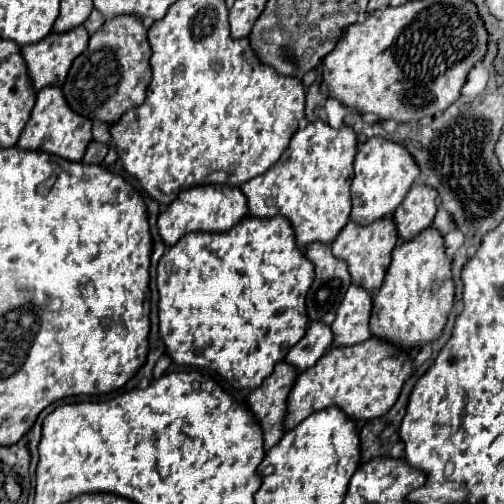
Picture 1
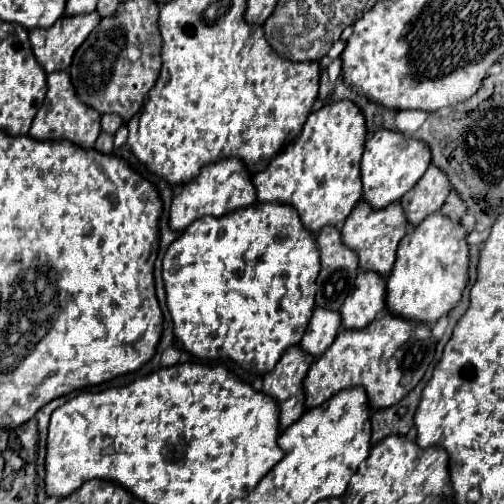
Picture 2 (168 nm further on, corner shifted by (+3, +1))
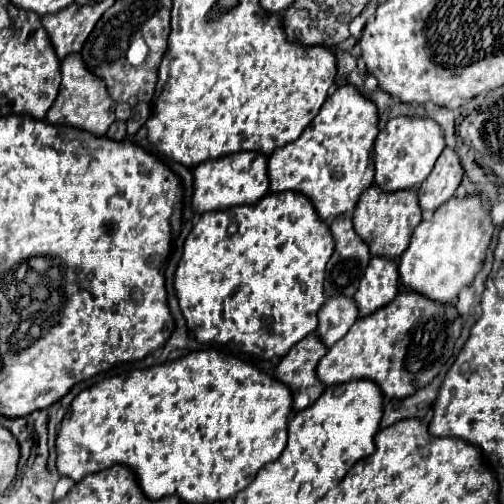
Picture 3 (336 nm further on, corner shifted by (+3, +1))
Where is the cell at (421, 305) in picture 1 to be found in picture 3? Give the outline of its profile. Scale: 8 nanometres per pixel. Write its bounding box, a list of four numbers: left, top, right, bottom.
[399,195,495,303]

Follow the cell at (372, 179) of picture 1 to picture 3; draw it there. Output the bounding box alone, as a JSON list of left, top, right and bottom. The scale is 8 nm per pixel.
[375,117,445,191]

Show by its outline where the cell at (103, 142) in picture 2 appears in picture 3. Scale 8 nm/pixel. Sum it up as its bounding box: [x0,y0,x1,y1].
[107,121,127,141]

